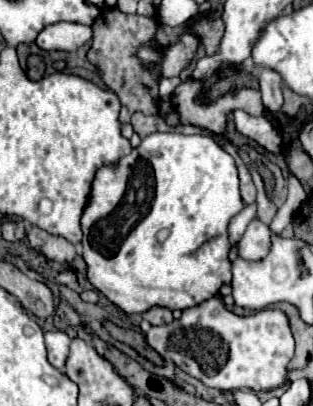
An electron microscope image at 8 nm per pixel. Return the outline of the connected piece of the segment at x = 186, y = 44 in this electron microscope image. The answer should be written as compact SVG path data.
M181 34L179 40L165 50L165 60L163 60L163 76L173 78L179 76L189 62L195 58L199 48L199 38L195 34Z

